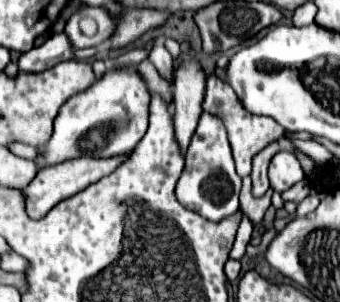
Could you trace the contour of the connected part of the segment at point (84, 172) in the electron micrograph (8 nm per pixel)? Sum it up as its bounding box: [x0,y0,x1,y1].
[24,154,130,218]

